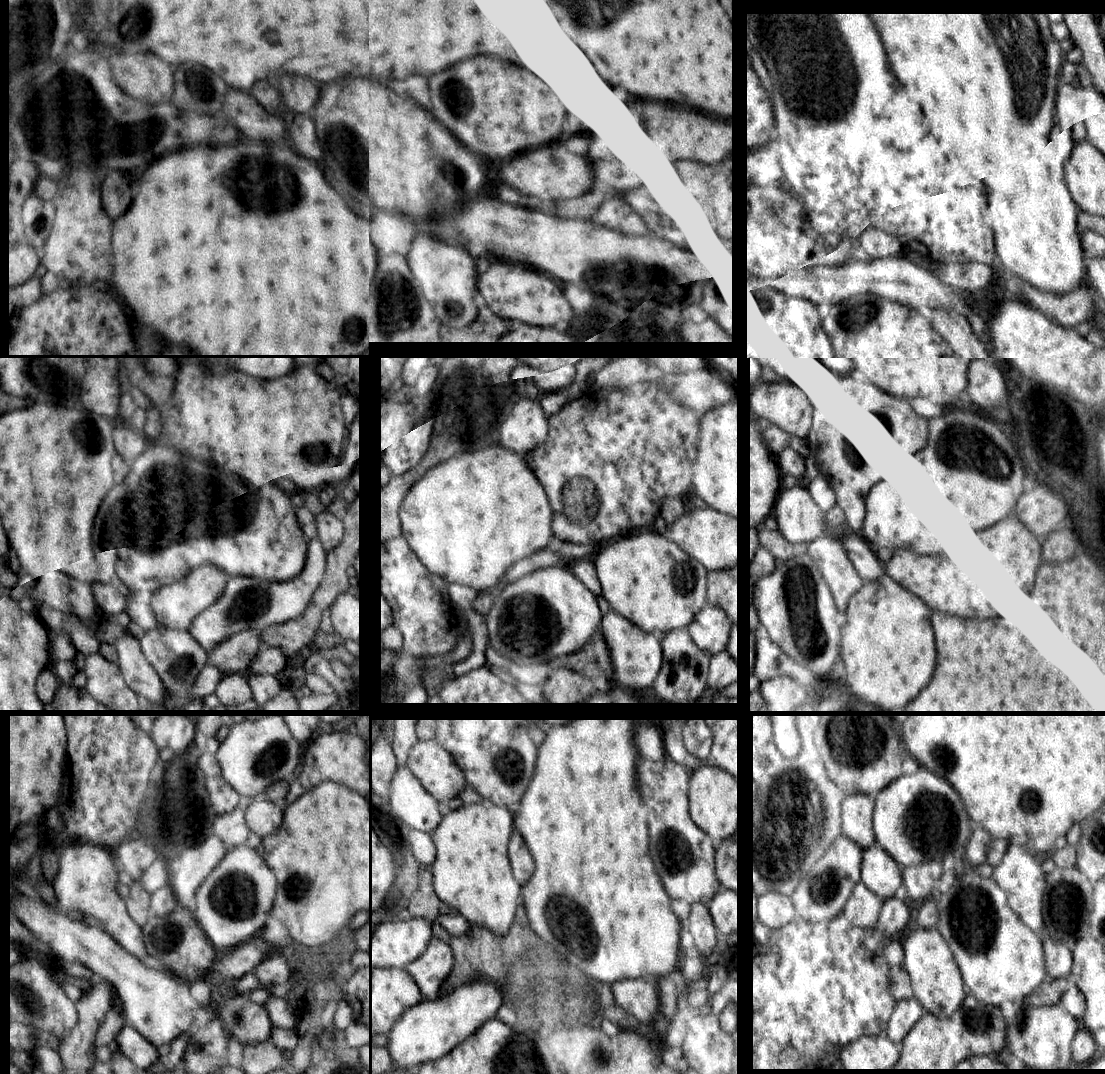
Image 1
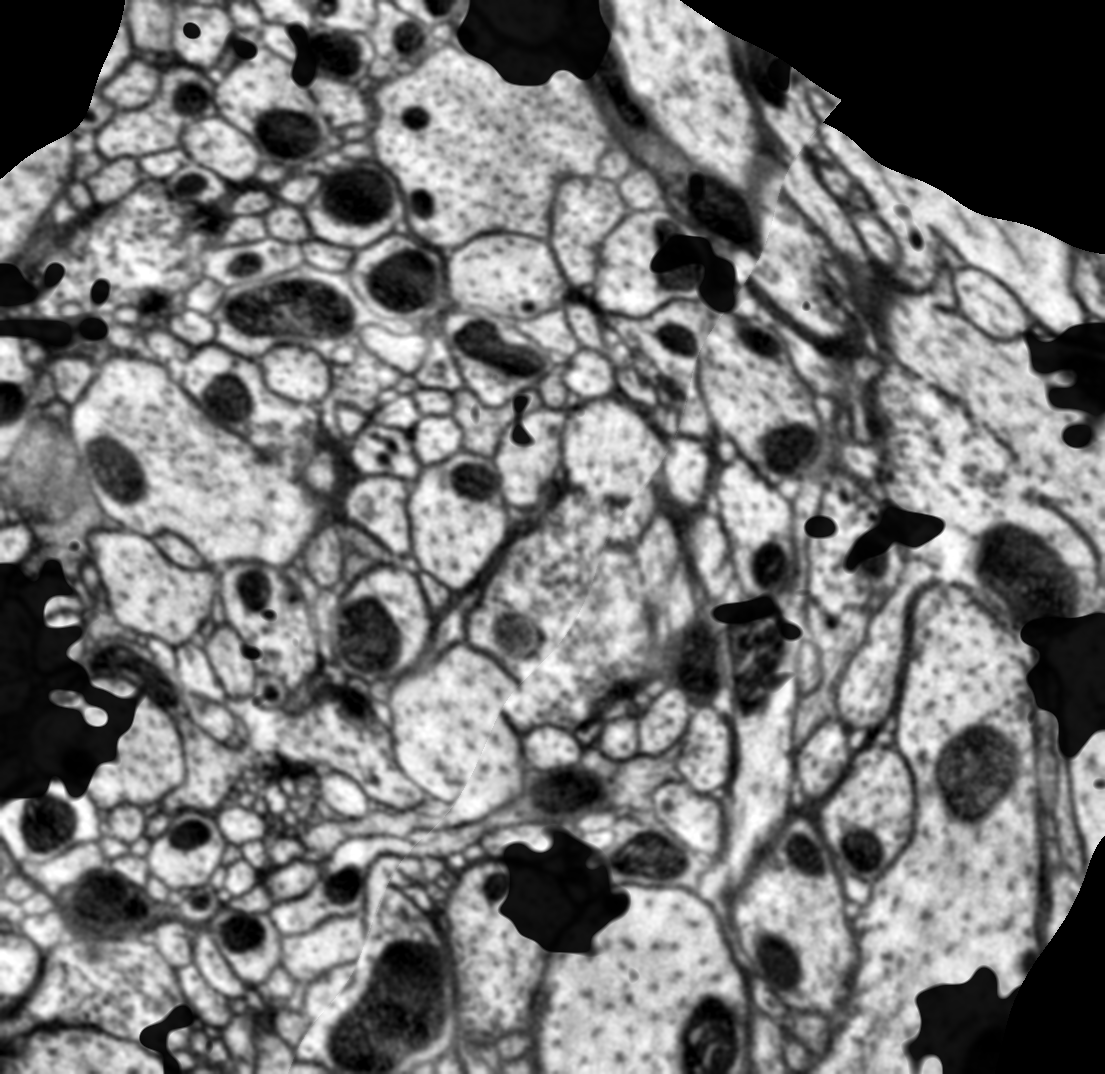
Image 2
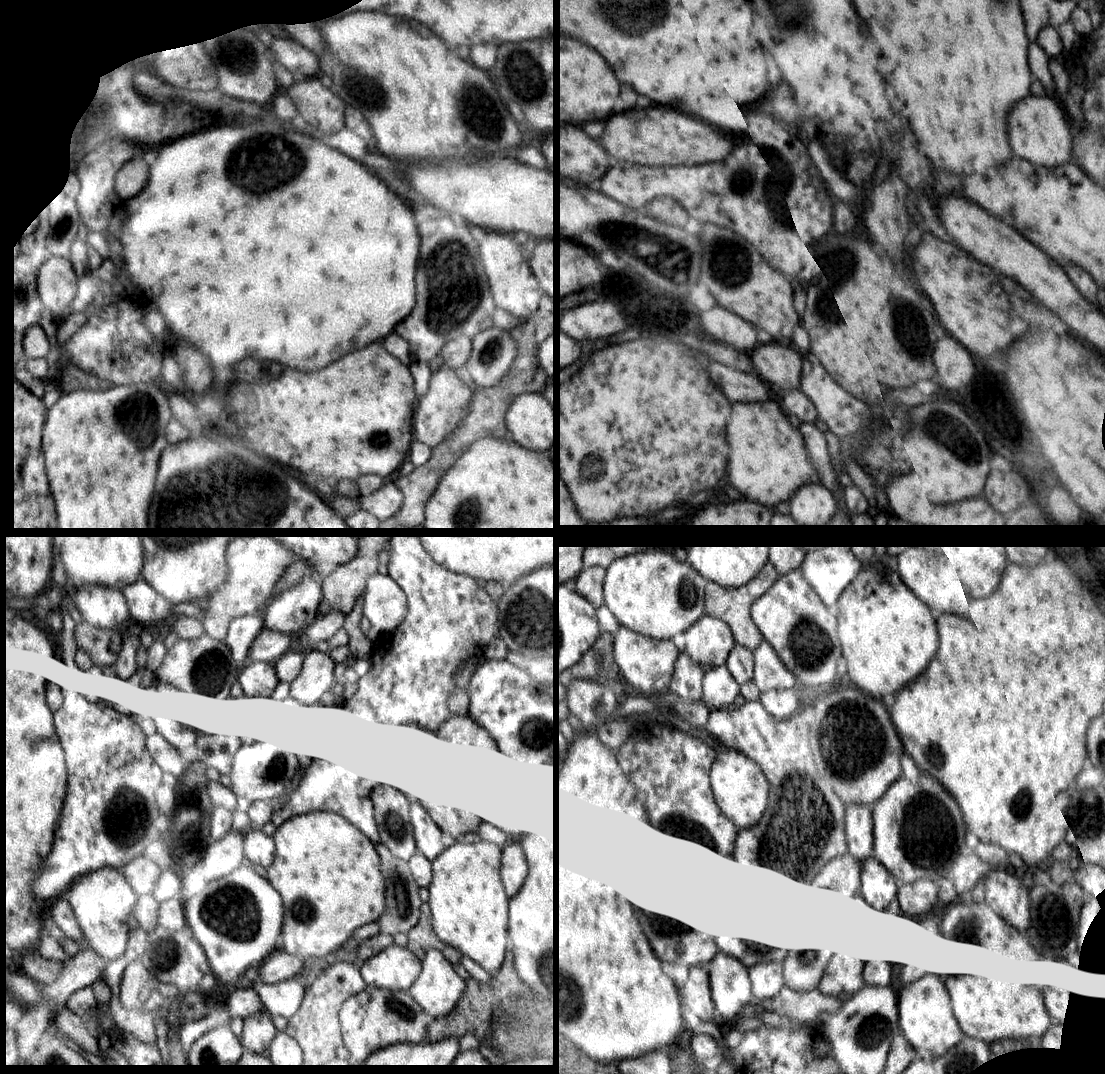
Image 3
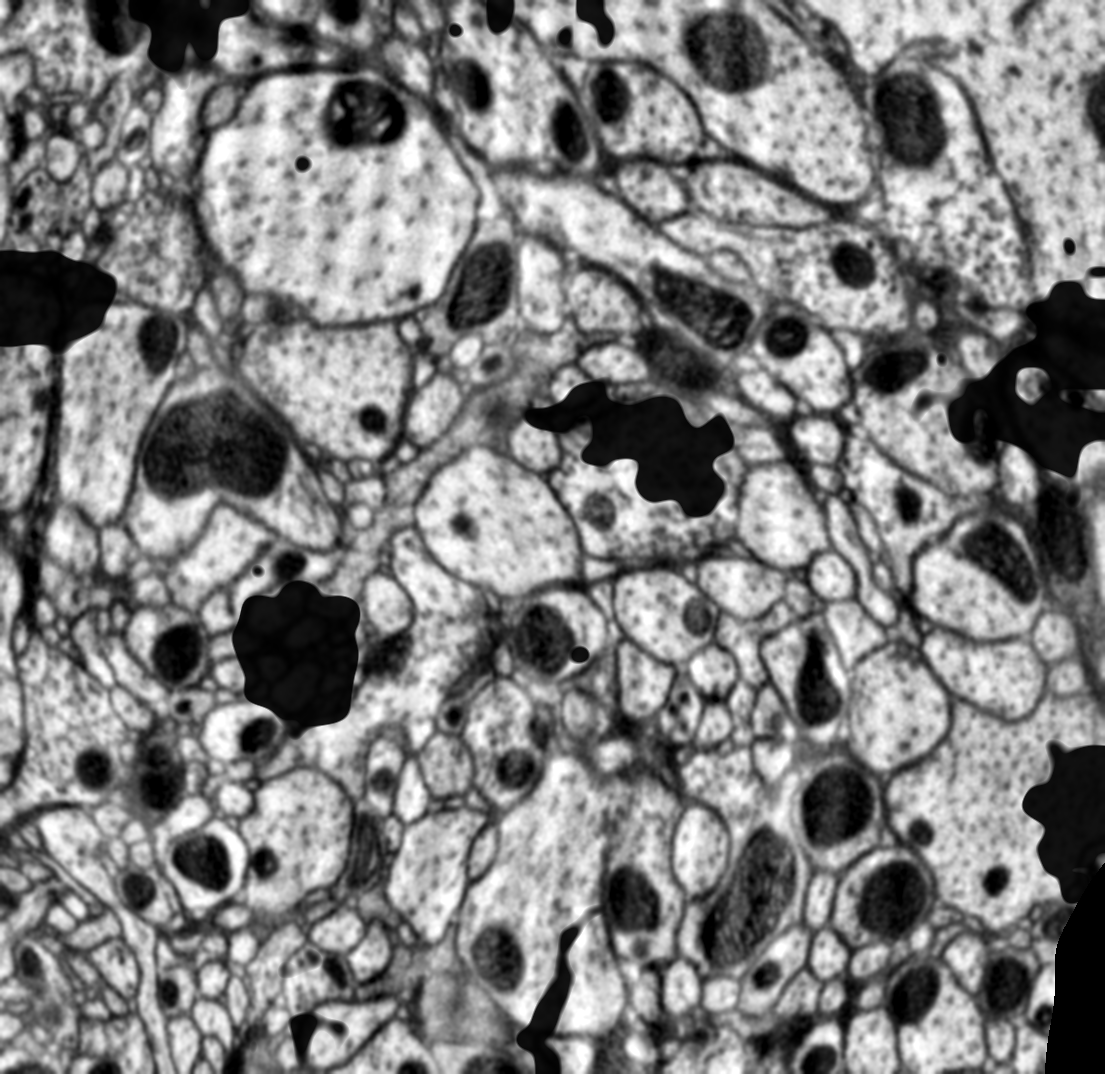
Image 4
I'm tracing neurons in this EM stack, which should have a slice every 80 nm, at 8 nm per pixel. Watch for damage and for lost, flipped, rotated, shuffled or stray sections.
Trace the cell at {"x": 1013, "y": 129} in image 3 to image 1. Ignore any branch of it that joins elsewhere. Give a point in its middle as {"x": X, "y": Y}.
{"x": 1092, "y": 183}

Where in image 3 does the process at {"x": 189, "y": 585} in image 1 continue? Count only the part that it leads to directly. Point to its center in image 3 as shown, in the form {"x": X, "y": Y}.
{"x": 257, "y": 563}

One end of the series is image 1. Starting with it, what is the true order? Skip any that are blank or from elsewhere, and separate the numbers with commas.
1, 2, 4, 3

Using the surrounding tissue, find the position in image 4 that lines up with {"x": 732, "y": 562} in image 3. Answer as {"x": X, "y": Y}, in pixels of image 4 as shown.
{"x": 744, "y": 599}

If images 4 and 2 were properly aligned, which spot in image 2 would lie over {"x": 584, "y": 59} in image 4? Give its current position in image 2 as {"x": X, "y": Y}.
{"x": 874, "y": 887}

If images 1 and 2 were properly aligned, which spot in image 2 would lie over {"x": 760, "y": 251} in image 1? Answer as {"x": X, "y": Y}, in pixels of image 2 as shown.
{"x": 835, "y": 555}

